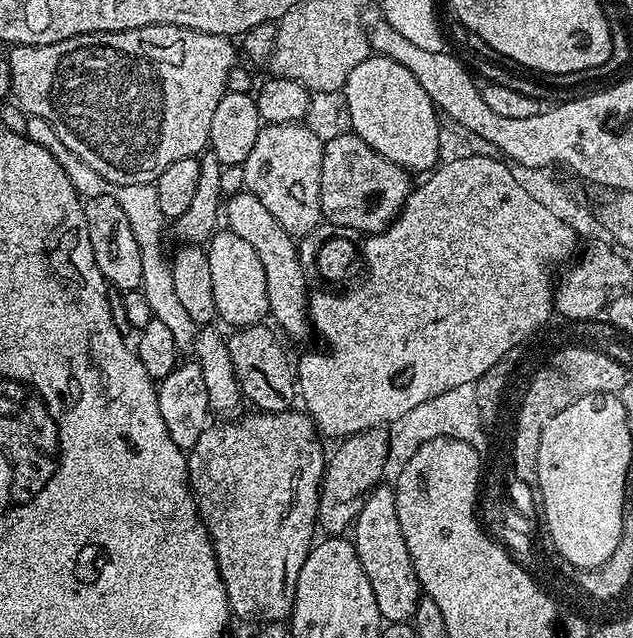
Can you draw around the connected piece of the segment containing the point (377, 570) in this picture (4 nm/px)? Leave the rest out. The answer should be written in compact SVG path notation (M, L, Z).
M383 482L367 493L358 516L353 525L353 543L357 550L357 558L361 558L361 566L365 570L365 578L369 578L369 586L373 586L373 598L377 598L377 610L380 617L387 622L407 622L417 610L417 602L421 595L419 579L409 558L409 546L405 546L405 537L401 534L401 526L397 522L397 506L395 505L395 489L390 483Z

